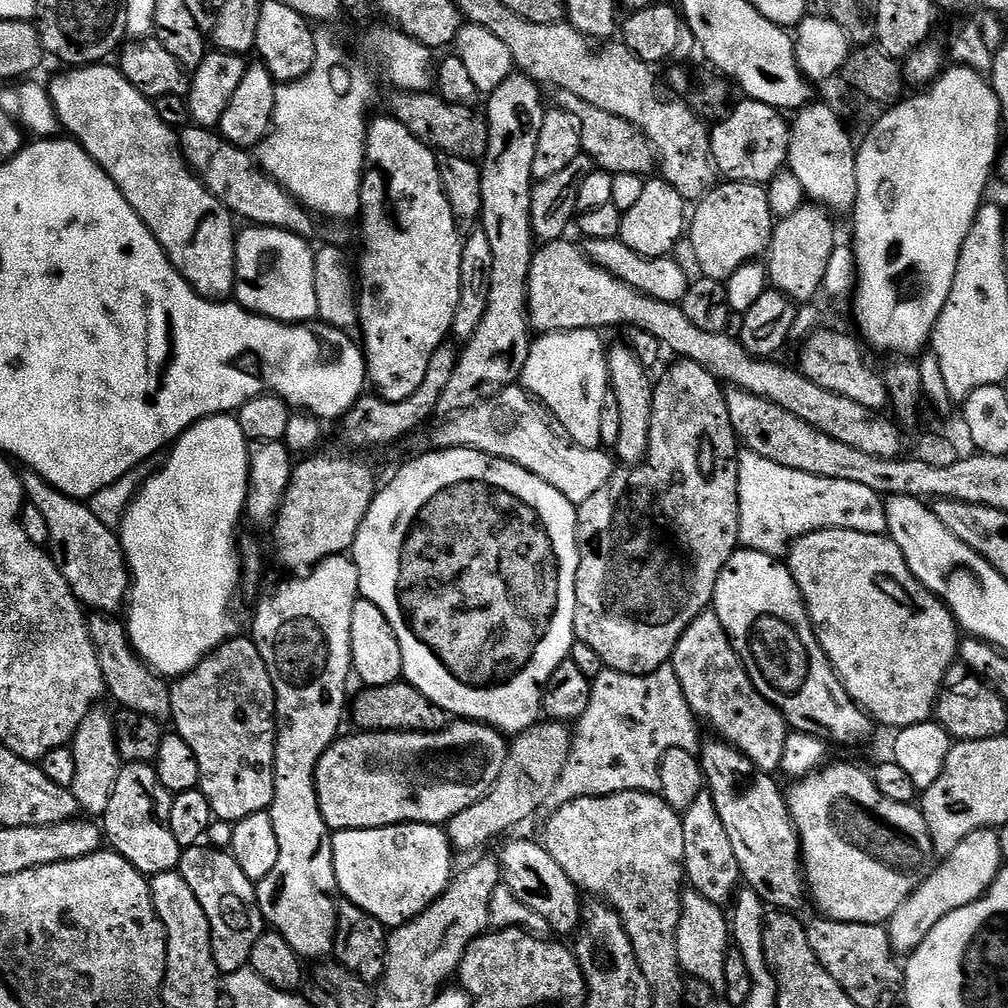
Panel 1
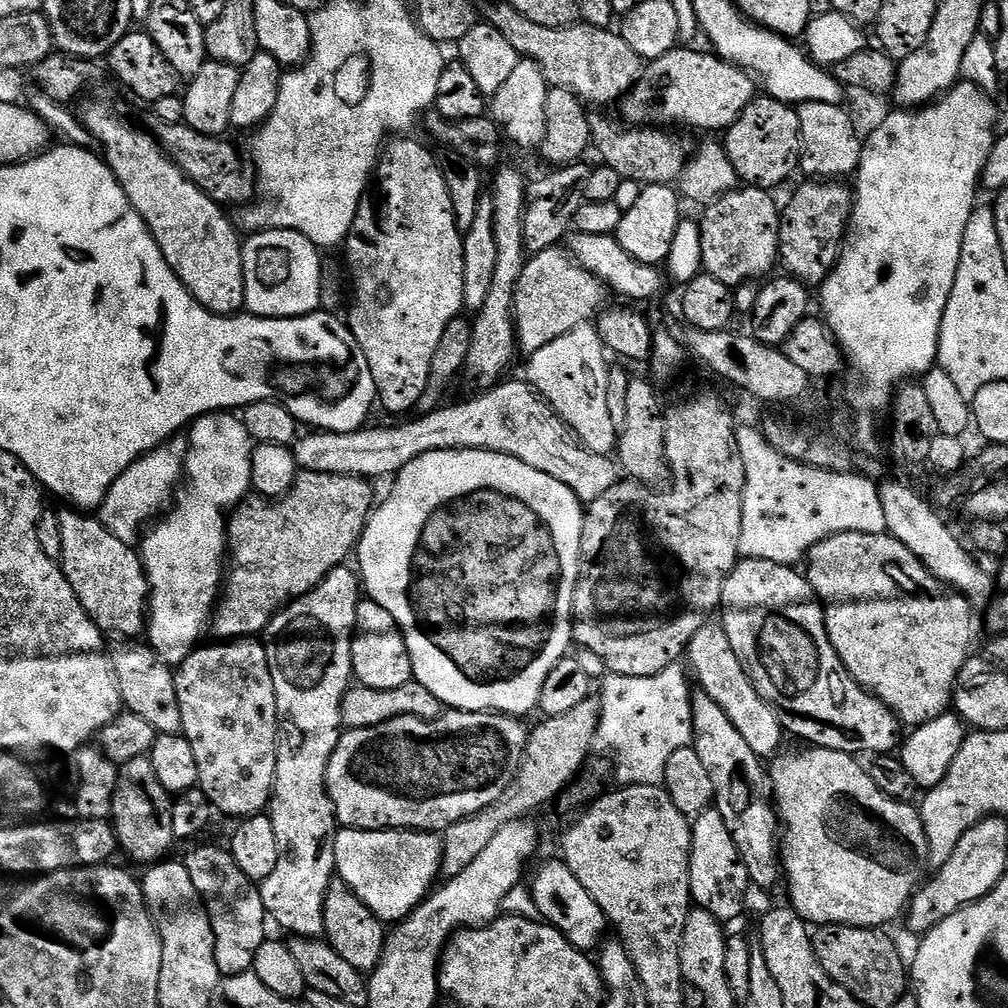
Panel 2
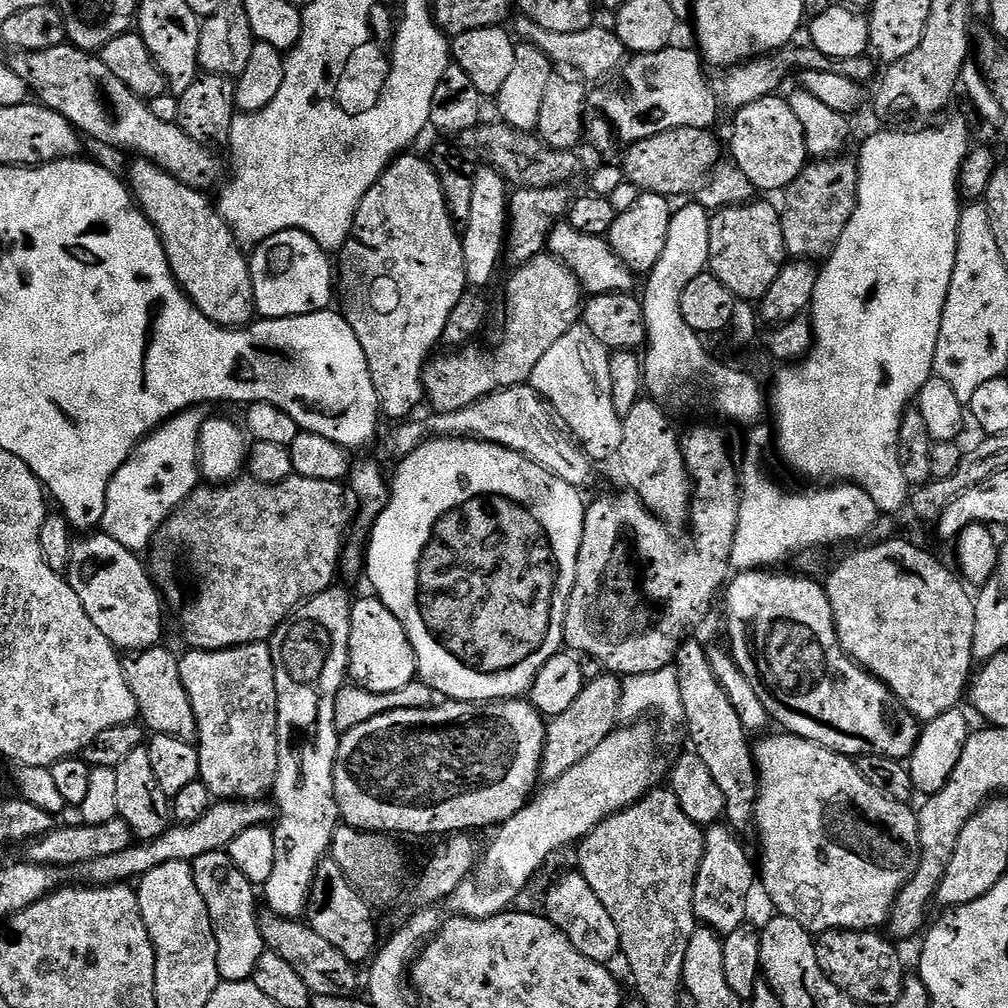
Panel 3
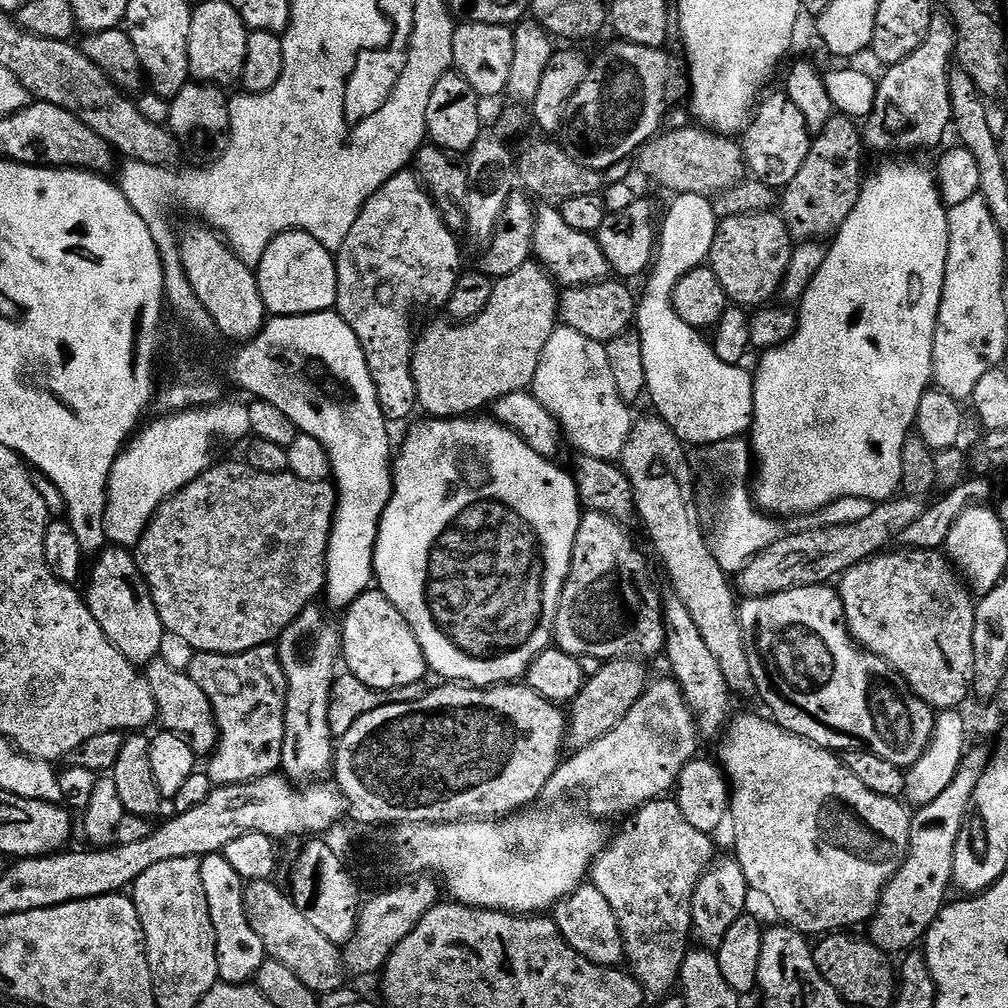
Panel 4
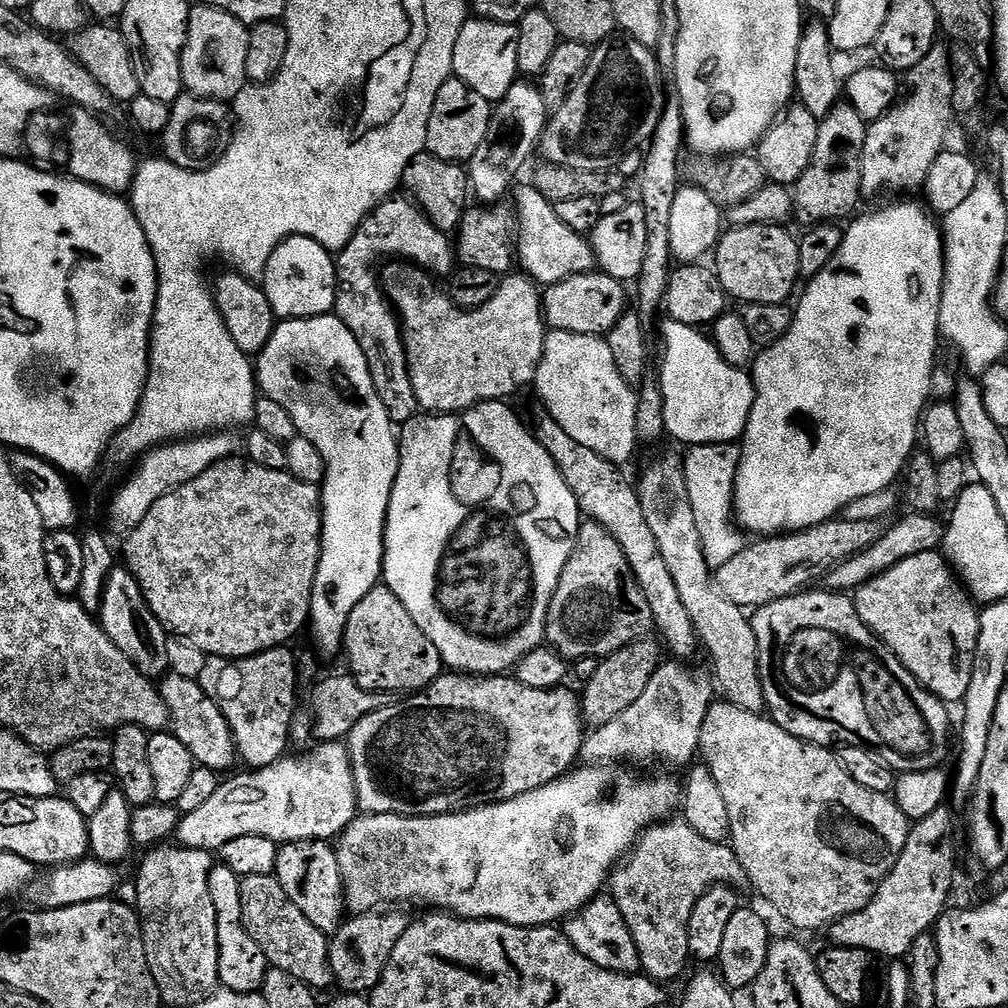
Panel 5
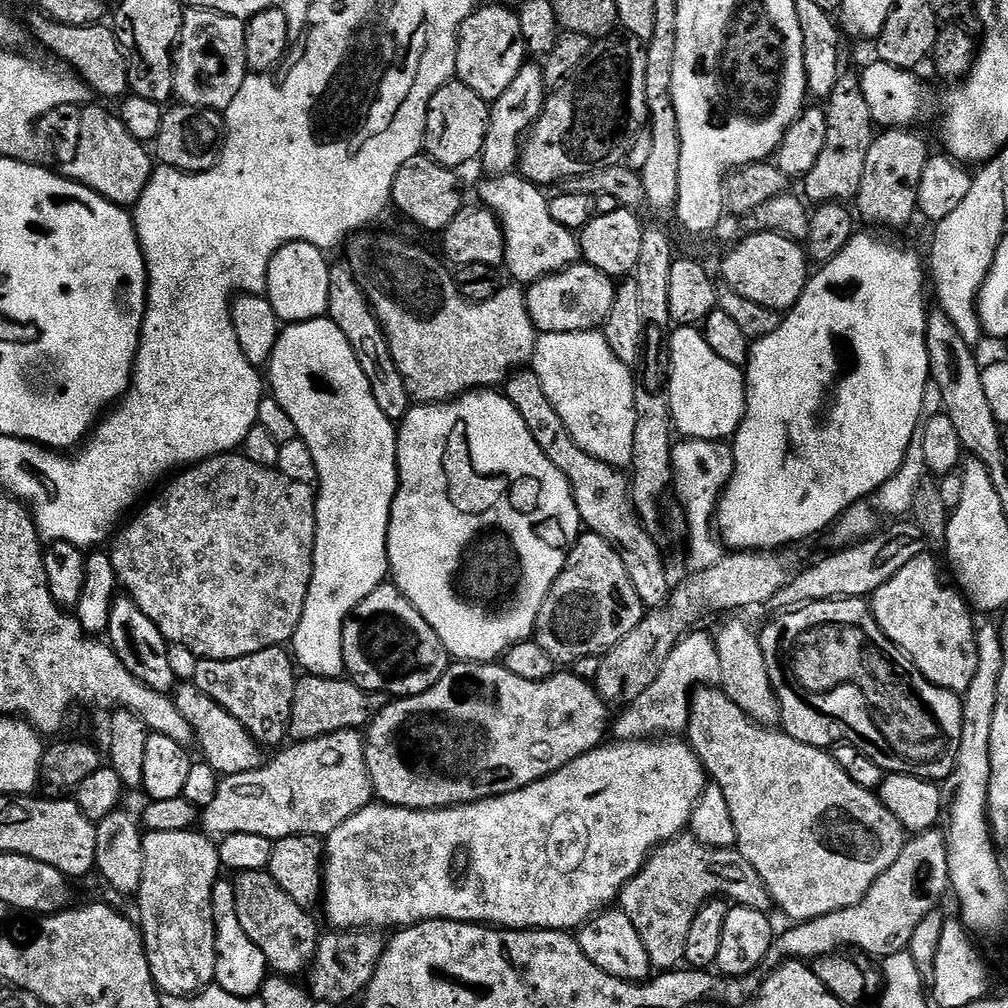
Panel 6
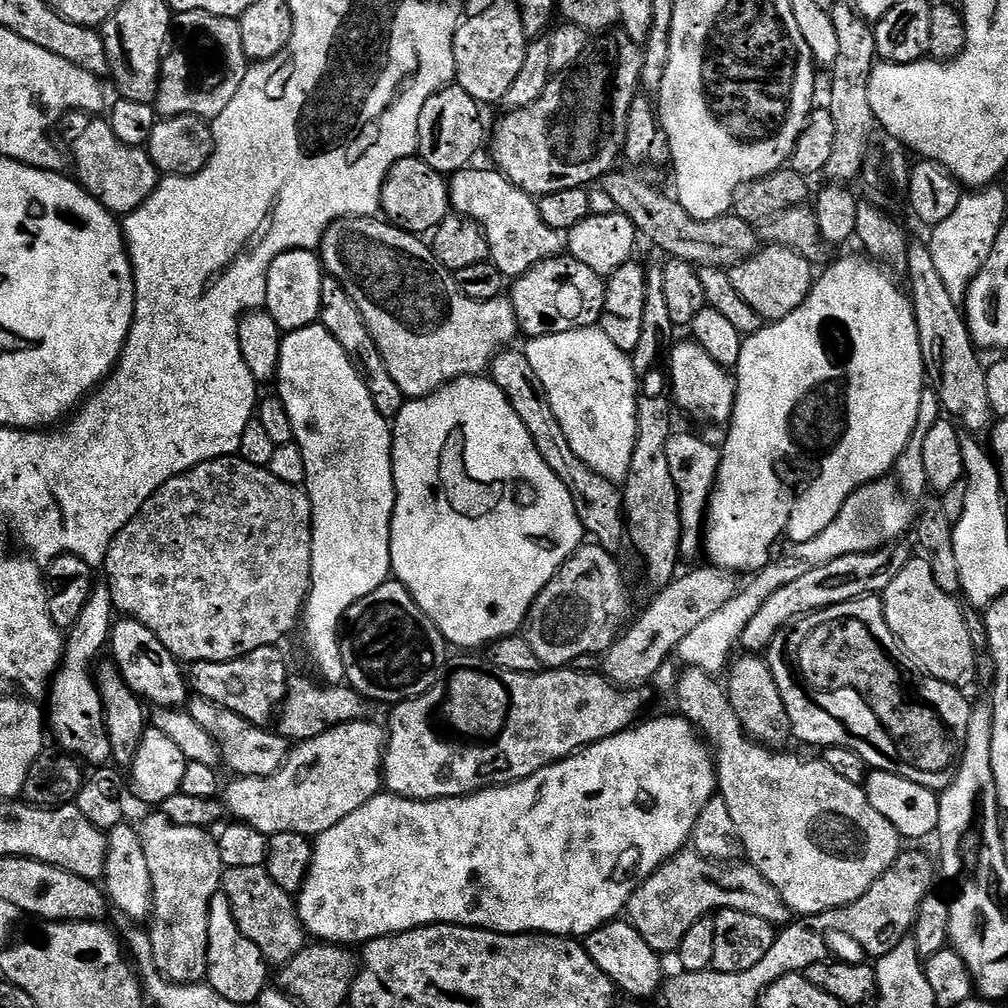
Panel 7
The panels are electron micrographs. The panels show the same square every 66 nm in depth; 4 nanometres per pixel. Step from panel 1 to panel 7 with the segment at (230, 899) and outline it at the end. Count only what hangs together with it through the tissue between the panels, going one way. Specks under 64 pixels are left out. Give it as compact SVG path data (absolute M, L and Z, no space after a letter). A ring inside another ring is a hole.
M224 891L217 892L210 902L210 914L208 915L208 975L206 983L213 988L222 998L230 1002L238 1002L242 1006L255 1005L269 987L268 971L270 965L264 959L262 950L250 942L238 930L238 922L234 922L234 910L230 910L230 902Z

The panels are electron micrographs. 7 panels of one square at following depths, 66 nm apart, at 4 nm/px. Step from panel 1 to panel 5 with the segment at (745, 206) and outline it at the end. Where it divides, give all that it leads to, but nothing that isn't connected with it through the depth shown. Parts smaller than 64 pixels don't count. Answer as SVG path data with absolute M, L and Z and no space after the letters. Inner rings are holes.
M754 224L752 226L732 226L721 231L716 241L714 257L714 271L722 282L724 292L733 301L740 300L745 304L788 304L791 301L792 291L796 288L796 280L801 279L798 266L798 240L788 233L787 227L778 224Z

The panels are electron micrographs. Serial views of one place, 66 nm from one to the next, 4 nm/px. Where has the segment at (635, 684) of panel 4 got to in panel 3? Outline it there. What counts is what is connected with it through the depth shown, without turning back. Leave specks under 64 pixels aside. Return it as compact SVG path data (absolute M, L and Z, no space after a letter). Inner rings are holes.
M603 673L589 681L577 701L565 713L553 717L545 727L543 760L540 763L541 777L548 782L557 780L576 766L582 758L599 743L604 742L612 731L615 731L620 720L622 696L621 679L613 673Z

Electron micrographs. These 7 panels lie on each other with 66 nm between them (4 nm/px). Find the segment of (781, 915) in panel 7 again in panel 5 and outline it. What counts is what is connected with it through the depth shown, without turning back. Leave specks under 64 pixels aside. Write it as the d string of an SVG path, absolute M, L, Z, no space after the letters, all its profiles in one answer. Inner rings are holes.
M683 818L654 824L641 832L630 855L611 873L610 895L618 910L622 910L626 926L630 926L643 975L669 982L679 974L676 964L686 960L690 914L694 914L698 898L715 884L727 884L737 890L748 884L742 862L738 862L727 843L702 838Z

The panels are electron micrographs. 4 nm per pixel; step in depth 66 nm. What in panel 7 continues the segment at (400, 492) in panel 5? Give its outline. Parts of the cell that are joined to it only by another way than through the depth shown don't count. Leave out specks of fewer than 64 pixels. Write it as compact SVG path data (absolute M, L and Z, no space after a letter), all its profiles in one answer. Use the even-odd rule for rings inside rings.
M487 375L460 376L445 384L437 392L423 396L417 400L405 399L400 413L391 421L392 430L392 473L396 487L396 505L392 511L392 537L390 538L390 554L392 555L392 576L414 598L414 602L434 622L434 626L442 633L449 645L457 644L460 648L480 648L491 646L507 636L515 636L524 627L532 604L542 594L542 590L554 578L554 574L571 558L581 544L585 543L586 533L576 513L574 502L570 498L570 490L546 466L542 454L538 454L538 446L534 446L534 438L530 438L530 430L522 426L522 418L514 414L514 406L498 390L498 386Z

